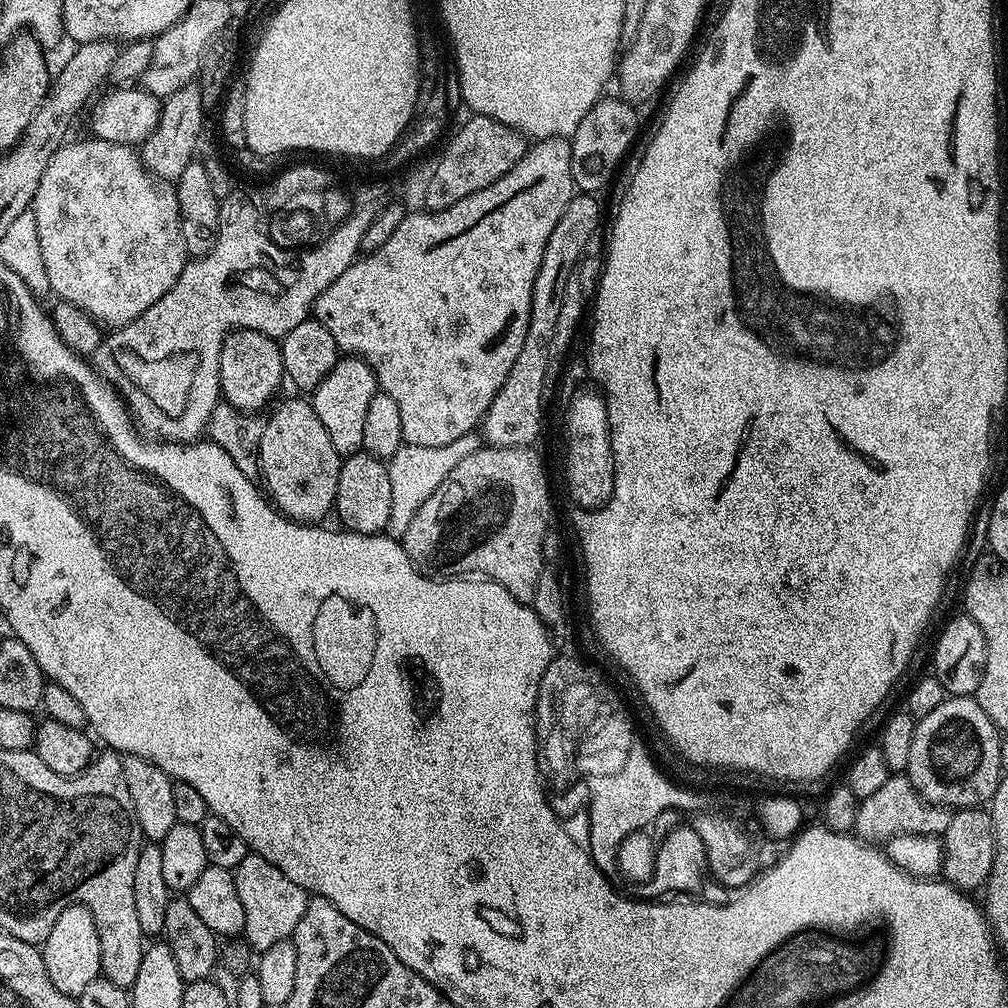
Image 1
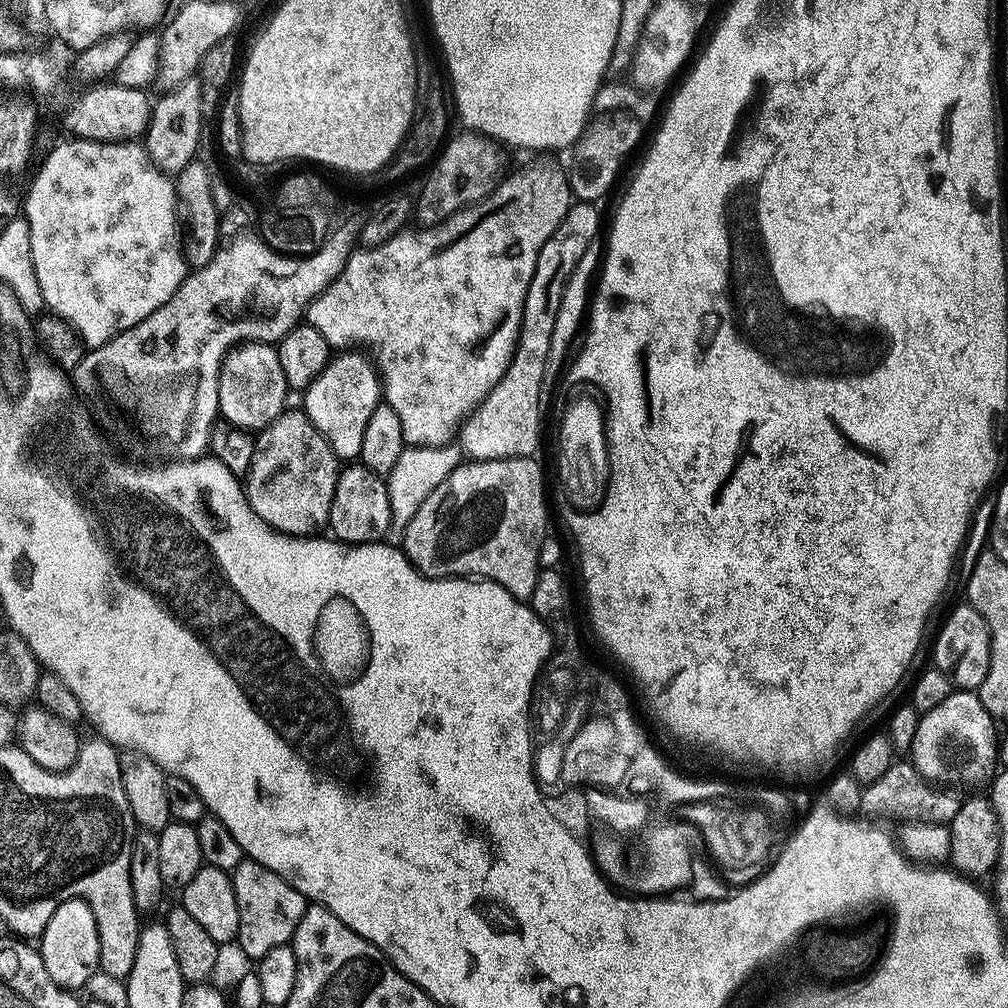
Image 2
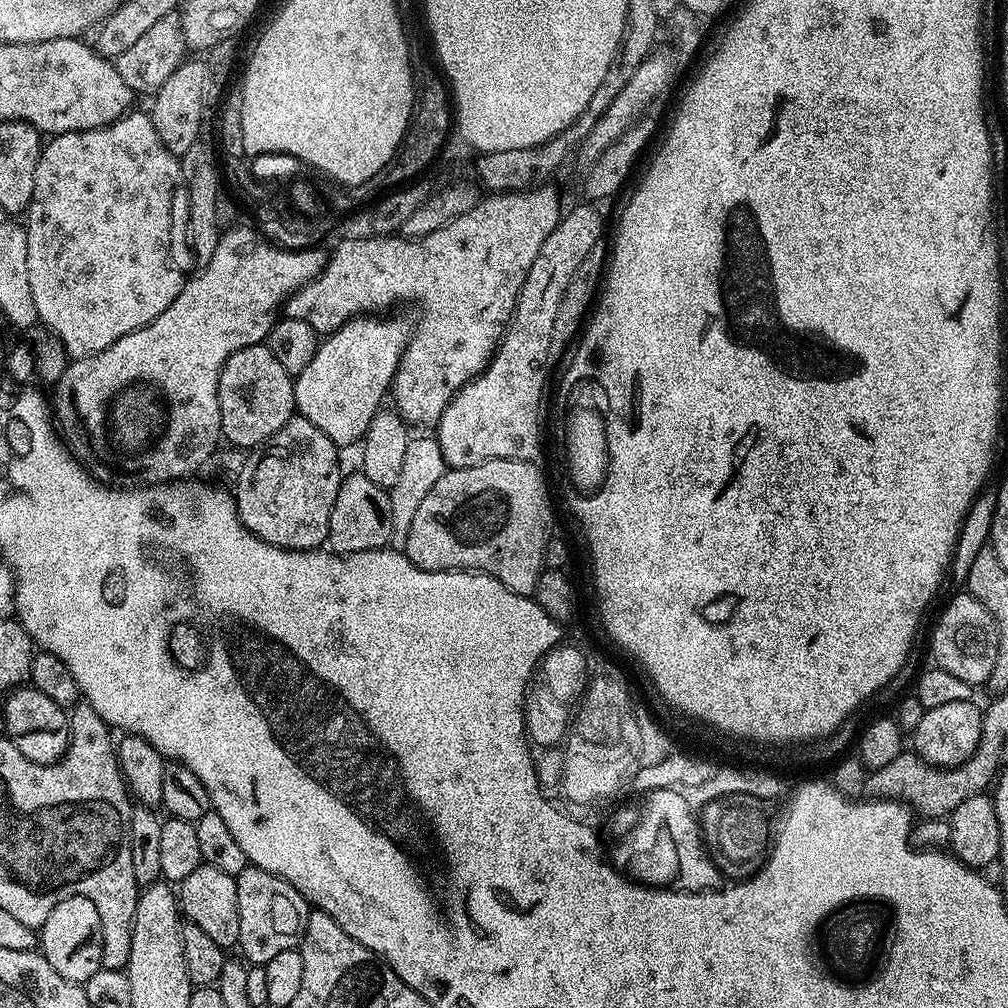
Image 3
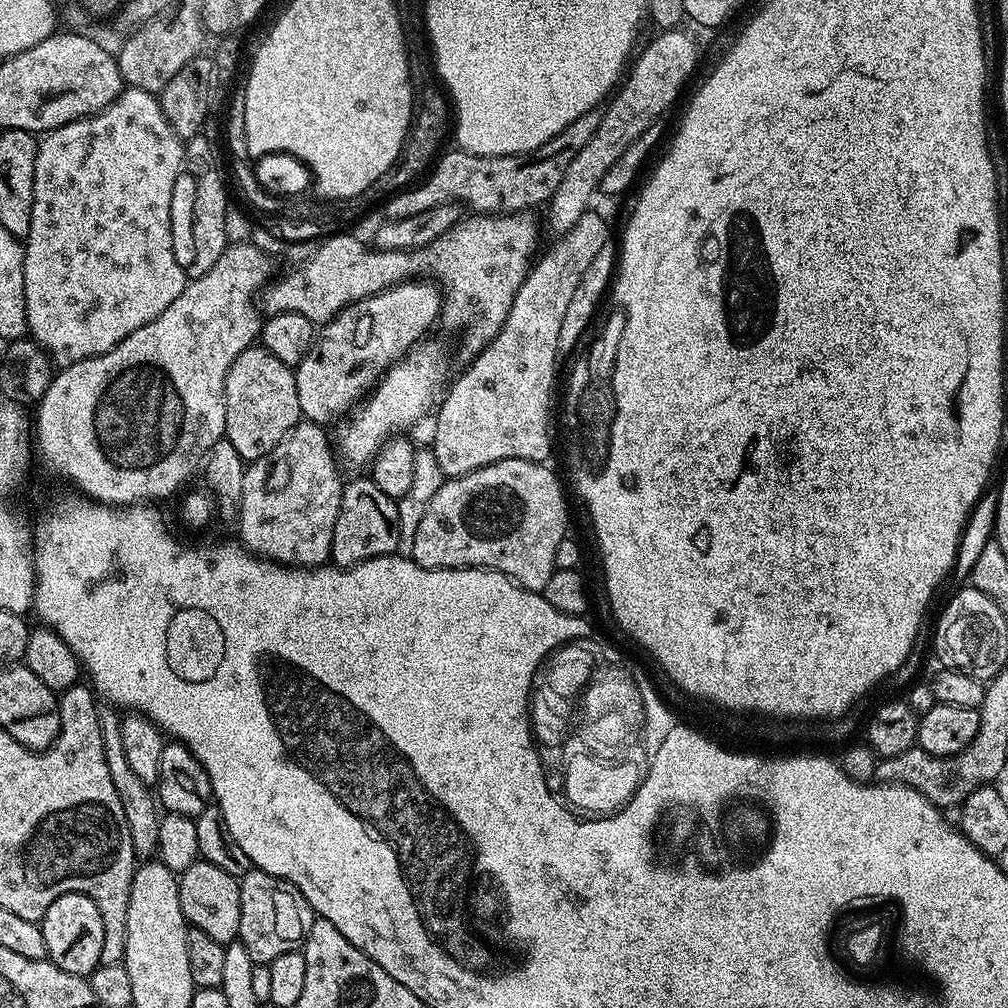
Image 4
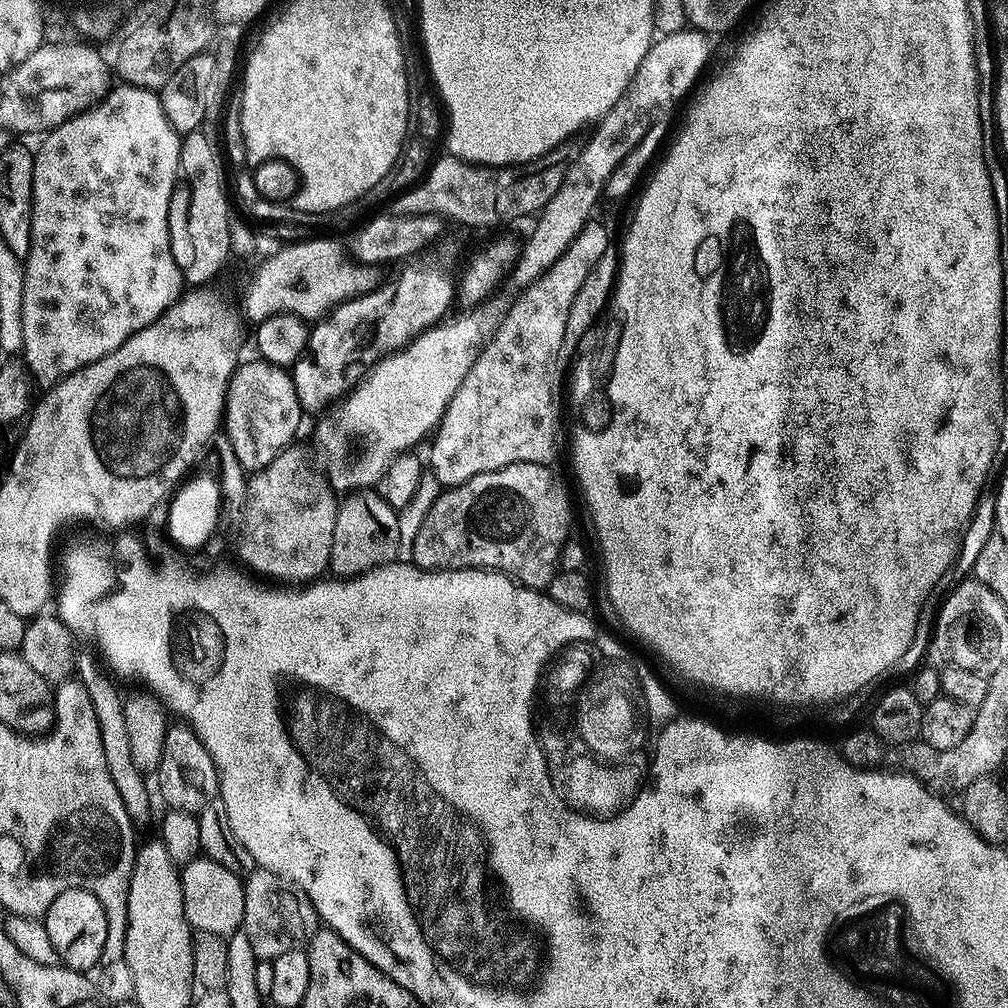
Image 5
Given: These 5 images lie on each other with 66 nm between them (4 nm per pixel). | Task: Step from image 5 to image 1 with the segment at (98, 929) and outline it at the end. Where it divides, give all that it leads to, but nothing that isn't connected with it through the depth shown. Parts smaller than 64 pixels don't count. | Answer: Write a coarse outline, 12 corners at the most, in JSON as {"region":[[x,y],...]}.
{"region":[[84,905],[60,911],[44,938],[50,982],[79,998],[102,975]]}

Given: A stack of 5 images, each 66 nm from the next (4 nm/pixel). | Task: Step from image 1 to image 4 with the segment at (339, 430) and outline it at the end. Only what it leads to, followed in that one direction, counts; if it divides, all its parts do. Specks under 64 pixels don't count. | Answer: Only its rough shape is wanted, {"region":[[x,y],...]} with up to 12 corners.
{"region":[[413,278],[354,302],[295,365],[305,421],[347,417],[442,316]]}

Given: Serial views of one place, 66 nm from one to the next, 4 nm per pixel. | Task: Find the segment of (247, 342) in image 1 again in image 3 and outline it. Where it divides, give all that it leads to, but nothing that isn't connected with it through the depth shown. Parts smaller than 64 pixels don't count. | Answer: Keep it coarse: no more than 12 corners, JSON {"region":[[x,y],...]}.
{"region":[[267,343],[218,378],[223,439],[268,443],[296,412],[293,373]]}

